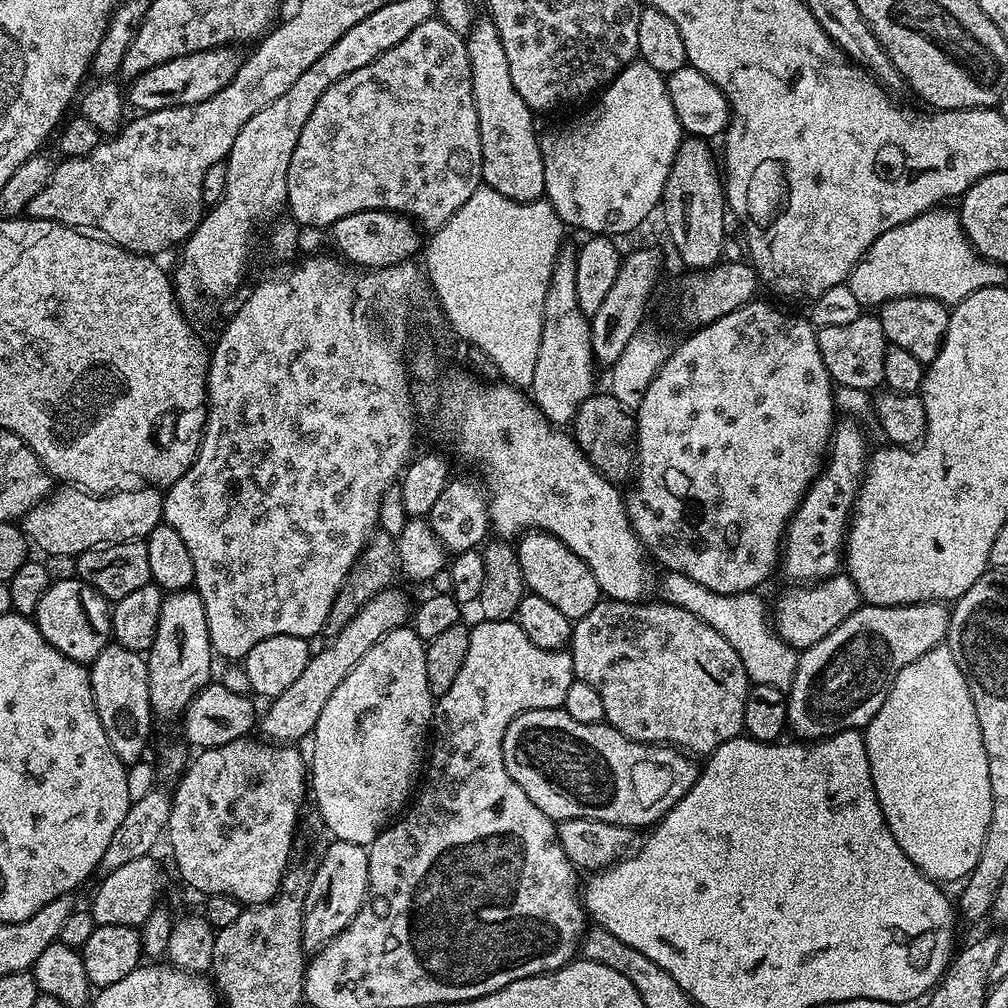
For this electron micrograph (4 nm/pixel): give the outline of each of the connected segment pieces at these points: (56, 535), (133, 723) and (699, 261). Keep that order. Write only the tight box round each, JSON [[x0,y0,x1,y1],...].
[[22,486,164,556],[90,642,154,766],[662,135,726,270]]

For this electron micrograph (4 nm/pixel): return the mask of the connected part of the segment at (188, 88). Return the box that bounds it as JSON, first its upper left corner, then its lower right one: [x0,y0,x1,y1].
[126,46,242,113]

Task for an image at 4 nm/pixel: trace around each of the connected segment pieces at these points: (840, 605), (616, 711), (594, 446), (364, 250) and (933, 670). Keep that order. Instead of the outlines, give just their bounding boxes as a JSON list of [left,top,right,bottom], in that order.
[[770,574,862,650],[570,598,750,754],[570,394,636,482],[328,210,422,270],[864,646,992,882]]

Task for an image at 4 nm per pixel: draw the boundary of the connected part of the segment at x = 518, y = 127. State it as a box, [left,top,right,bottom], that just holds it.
[466,18,544,204]

